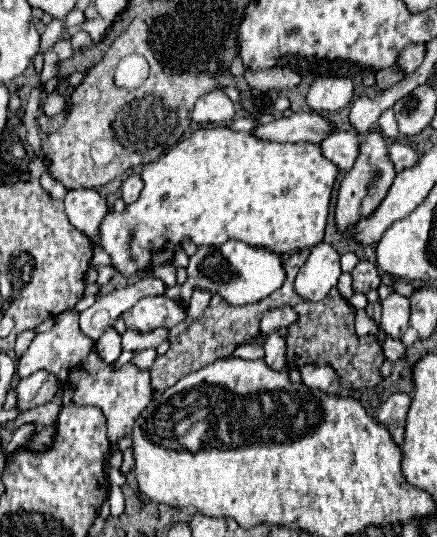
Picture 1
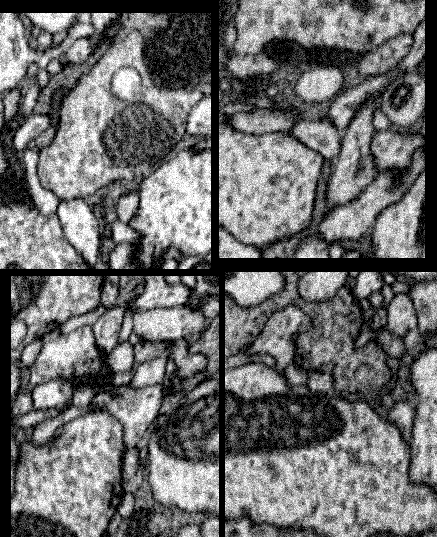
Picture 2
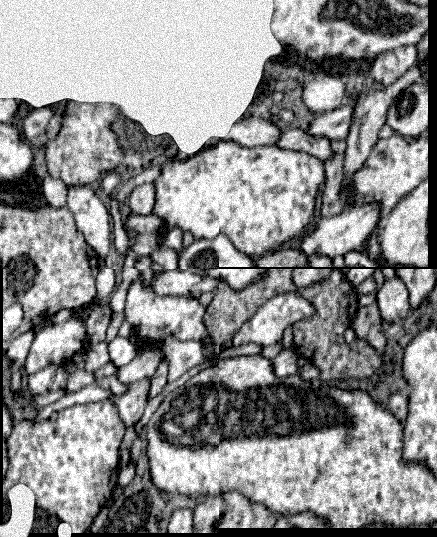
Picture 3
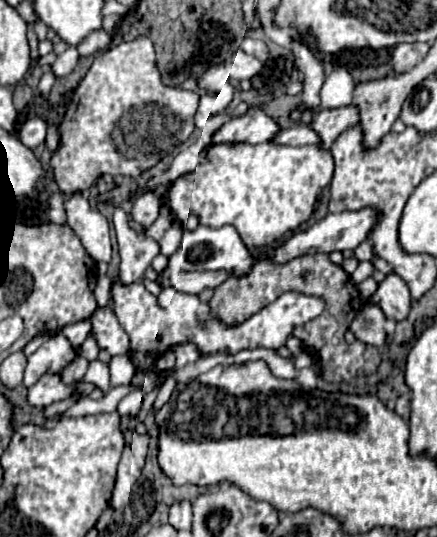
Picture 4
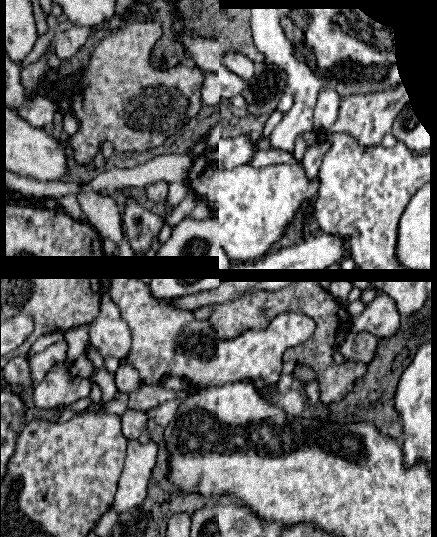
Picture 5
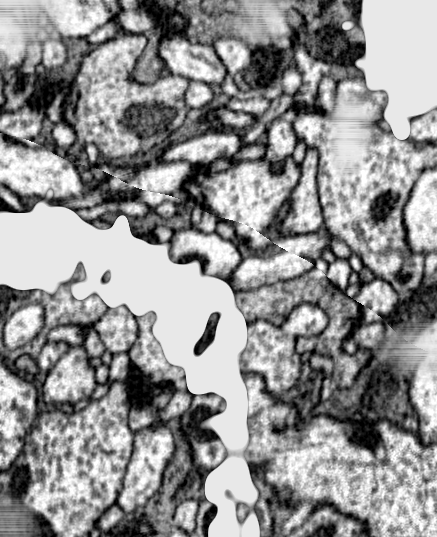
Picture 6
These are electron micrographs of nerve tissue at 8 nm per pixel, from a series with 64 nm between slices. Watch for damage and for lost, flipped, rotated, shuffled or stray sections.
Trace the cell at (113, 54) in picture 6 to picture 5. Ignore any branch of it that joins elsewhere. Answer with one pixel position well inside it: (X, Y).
(138, 108)

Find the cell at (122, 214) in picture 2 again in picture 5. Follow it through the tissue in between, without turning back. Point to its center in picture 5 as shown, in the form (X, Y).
(159, 192)

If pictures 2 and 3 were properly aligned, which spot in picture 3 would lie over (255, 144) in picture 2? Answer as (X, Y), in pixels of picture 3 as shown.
(258, 153)

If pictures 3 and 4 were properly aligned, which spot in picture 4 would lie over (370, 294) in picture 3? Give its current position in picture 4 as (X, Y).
(373, 295)

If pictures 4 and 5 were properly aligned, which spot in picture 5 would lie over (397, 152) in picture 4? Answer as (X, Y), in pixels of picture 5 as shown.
(387, 170)

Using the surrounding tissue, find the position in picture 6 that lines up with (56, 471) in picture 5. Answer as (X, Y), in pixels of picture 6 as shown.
(64, 465)

